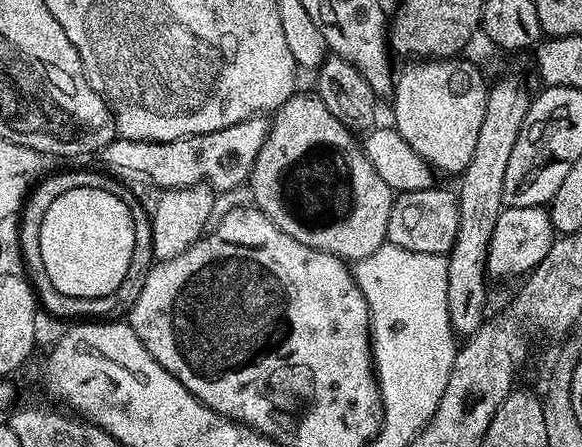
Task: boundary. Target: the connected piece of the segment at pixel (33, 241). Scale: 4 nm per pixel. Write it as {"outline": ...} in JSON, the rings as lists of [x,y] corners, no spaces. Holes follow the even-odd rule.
{"outline":[[[52,171],[50,174],[44,175],[42,179],[40,179],[38,183],[36,183],[34,187],[32,187],[31,191],[27,193],[27,199],[24,200],[23,207],[17,216],[17,221],[19,220],[19,248],[21,251],[23,251],[23,260],[25,263],[27,263],[28,270],[31,271],[31,273],[29,273],[29,279],[37,293],[38,303],[41,305],[42,311],[44,308],[45,311],[52,312],[52,314],[55,316],[75,316],[71,318],[119,318],[119,317],[122,317],[124,313],[126,313],[137,302],[137,294],[141,294],[141,286],[145,286],[145,278],[149,278],[149,270],[156,263],[155,252],[153,251],[153,226],[151,225],[150,222],[148,222],[149,220],[148,205],[146,208],[146,206],[143,205],[141,201],[139,201],[138,194],[135,193],[134,190],[131,189],[130,186],[127,185],[125,181],[115,180],[113,182],[110,181],[110,184],[109,184],[109,181],[107,181],[107,176],[106,176],[106,174],[108,175],[108,173],[106,171],[103,171],[104,173],[103,172],[55,172],[53,173],[53,172],[54,171]],[[108,184],[109,184],[111,192],[113,194],[117,194],[117,198],[121,198],[121,202],[125,202],[125,206],[129,206],[131,215],[134,216],[135,218],[136,225],[142,226],[141,234],[136,235],[136,238],[135,238],[135,246],[133,248],[133,258],[129,262],[129,274],[125,274],[125,282],[121,282],[121,286],[119,287],[119,289],[113,294],[109,294],[108,296],[102,296],[101,298],[93,298],[92,300],[90,300],[89,298],[79,298],[77,296],[66,296],[65,294],[61,294],[61,290],[59,290],[57,286],[53,286],[53,282],[49,280],[49,274],[45,274],[45,270],[43,269],[43,263],[41,262],[41,222],[43,221],[43,215],[47,213],[47,211],[49,210],[49,206],[53,206],[53,202],[57,202],[57,198],[61,198],[61,194],[65,194],[69,190],[79,190],[81,188],[105,188],[105,187],[108,187]]]}

